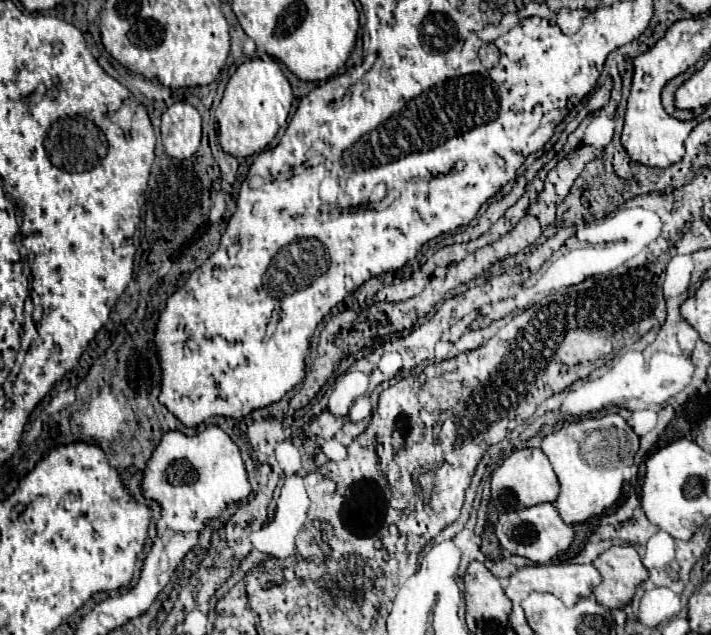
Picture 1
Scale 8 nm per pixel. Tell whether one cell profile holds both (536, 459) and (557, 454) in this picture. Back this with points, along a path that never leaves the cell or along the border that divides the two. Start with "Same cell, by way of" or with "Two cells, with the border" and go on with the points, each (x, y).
Two cells, with the border (541, 448), (542, 452), (548, 457), (560, 483), (558, 499), (553, 503)

